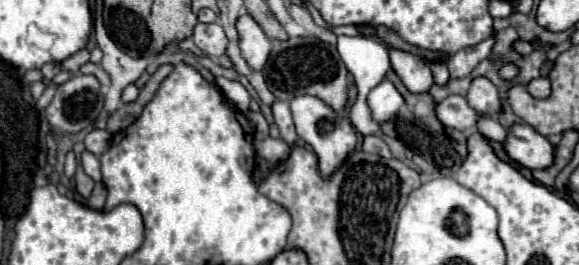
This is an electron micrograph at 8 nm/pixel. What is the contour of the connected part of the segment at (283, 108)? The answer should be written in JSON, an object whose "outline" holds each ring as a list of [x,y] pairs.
{"outline":[[[274,101],[272,105],[272,115],[274,115],[274,121],[280,129],[280,135],[284,137],[284,141],[288,145],[292,145],[296,141],[296,131],[294,131],[294,123],[292,123],[292,115],[290,115],[290,107],[288,103],[284,101]]]}

